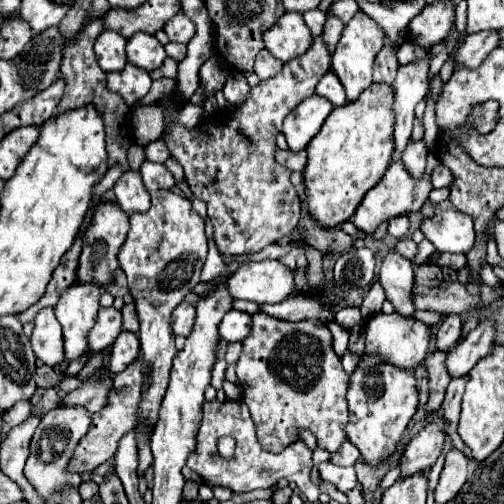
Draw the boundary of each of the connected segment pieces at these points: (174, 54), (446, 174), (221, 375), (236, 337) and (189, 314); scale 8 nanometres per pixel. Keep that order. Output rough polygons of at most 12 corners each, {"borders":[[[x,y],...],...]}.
{"borders":[[[166,44],[166,54],[176,62],[184,60],[184,44]],[[441,164],[433,170],[431,180],[438,189],[449,187],[453,176]],[[218,358],[211,373],[211,384],[222,389],[226,361]],[[230,310],[218,334],[224,342],[242,342],[252,316]],[[182,302],[172,312],[174,336],[192,332],[194,306]]]}

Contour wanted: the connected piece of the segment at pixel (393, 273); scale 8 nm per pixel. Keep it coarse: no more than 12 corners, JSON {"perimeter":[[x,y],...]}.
{"perimeter":[[390,250],[378,282],[396,312],[412,318],[414,266]]}

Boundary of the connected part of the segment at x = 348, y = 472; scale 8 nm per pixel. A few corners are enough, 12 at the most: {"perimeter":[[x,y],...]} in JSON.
{"perimeter":[[320,464],[324,480],[348,492],[358,486],[354,468]]}

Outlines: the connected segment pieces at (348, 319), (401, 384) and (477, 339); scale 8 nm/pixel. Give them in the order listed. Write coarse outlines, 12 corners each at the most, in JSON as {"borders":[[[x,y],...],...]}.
{"borders":[[[342,308],[334,322],[344,330],[362,322],[358,308]],[[360,356],[348,440],[370,466],[416,412],[414,372]],[[482,322],[452,350],[450,378],[466,376],[492,350],[496,330]]]}

